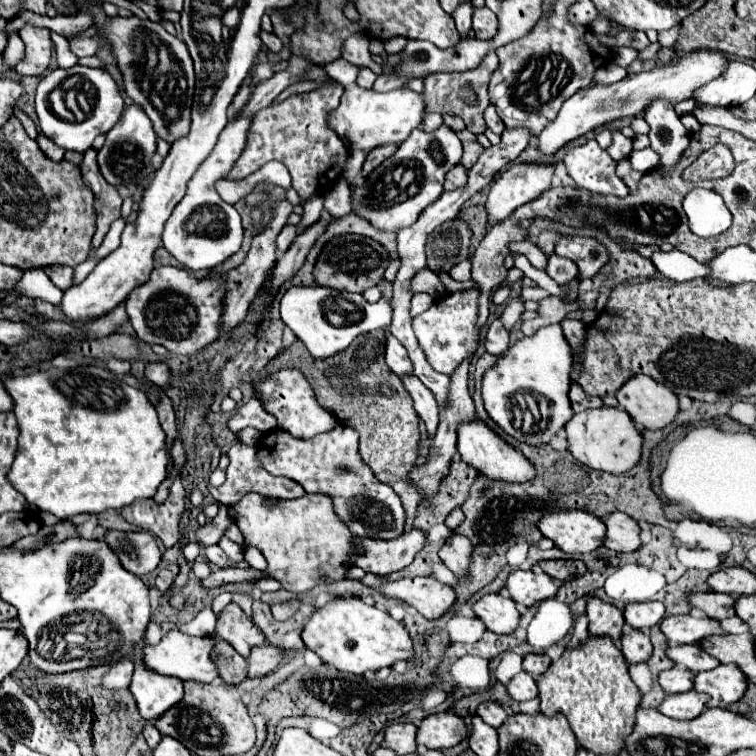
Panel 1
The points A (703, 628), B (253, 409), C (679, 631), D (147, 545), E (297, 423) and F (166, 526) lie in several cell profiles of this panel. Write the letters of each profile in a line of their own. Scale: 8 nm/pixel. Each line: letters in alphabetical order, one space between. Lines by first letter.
A C
B
D
E
F

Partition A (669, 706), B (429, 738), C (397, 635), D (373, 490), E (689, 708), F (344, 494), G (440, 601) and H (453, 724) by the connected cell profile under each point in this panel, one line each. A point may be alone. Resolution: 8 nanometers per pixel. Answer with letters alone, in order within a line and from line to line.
A E
B H
C
D F
G

